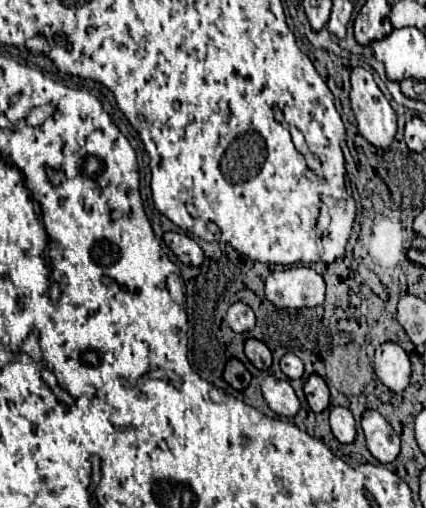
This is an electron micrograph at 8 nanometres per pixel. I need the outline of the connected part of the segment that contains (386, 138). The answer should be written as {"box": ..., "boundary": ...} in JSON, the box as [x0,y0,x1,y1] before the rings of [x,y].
{"box":[350,67,396,149],"boundary":[[[362,67],[352,69],[350,101],[360,135],[370,145],[386,149],[396,135],[396,113],[370,71]]]}

